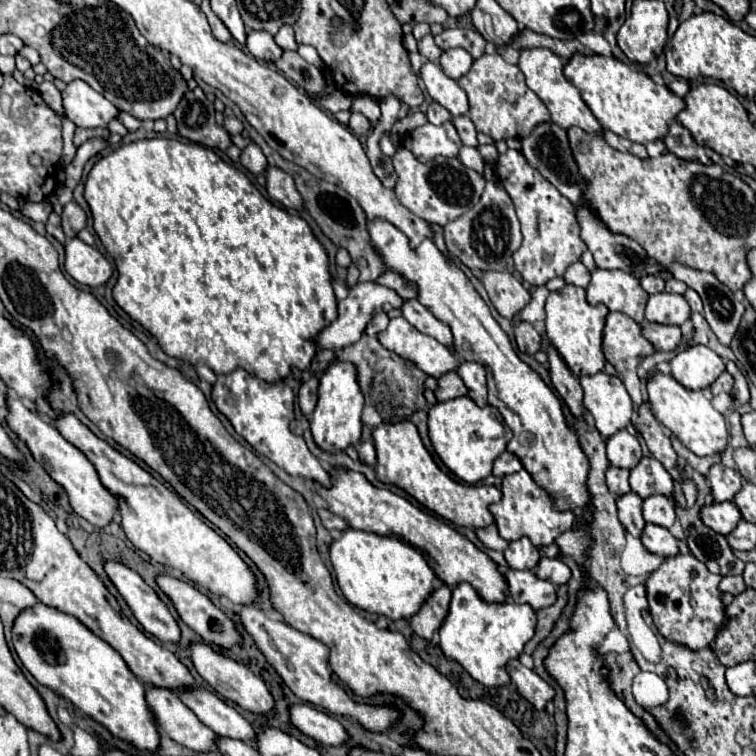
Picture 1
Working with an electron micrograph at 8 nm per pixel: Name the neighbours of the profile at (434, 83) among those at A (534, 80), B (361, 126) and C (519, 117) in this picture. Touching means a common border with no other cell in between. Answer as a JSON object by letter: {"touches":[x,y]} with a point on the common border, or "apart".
{"A":"apart","B":"apart","C":{"touches":[466,95]}}

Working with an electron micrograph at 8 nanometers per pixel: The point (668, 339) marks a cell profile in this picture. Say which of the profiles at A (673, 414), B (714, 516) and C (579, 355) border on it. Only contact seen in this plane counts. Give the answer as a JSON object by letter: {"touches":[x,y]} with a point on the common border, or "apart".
{"A":"apart","B":"apart","C":"apart"}

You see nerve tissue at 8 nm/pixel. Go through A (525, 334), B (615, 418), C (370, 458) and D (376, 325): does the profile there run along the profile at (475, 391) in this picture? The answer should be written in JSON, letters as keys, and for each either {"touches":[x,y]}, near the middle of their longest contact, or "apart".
{"A":"apart","B":"apart","C":"apart","D":"apart"}

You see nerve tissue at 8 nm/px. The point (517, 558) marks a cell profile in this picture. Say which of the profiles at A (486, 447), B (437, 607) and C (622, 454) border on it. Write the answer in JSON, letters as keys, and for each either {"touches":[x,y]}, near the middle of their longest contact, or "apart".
{"A":"apart","B":"apart","C":"apart"}

